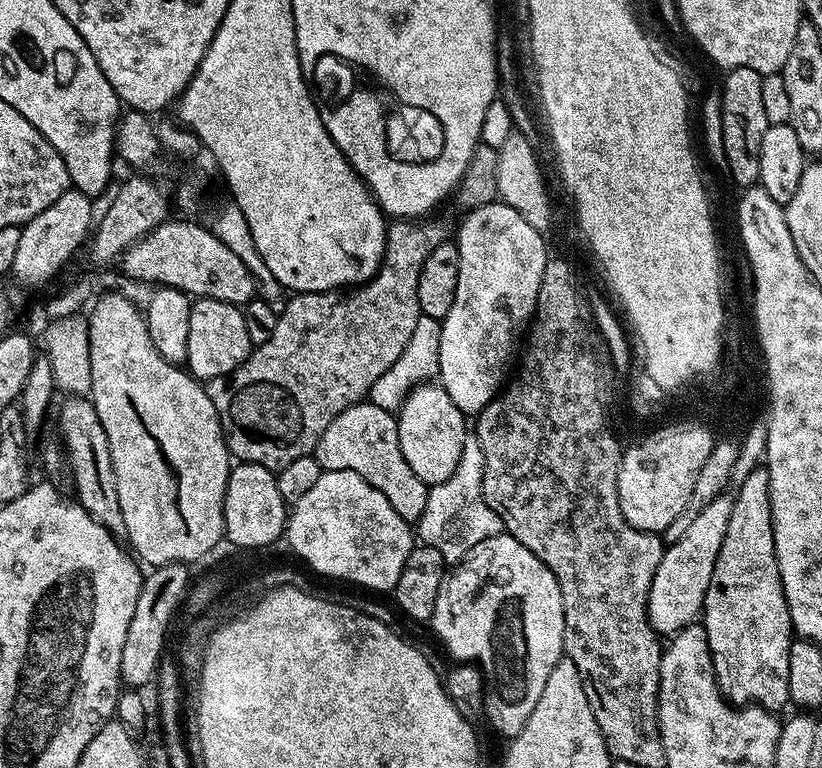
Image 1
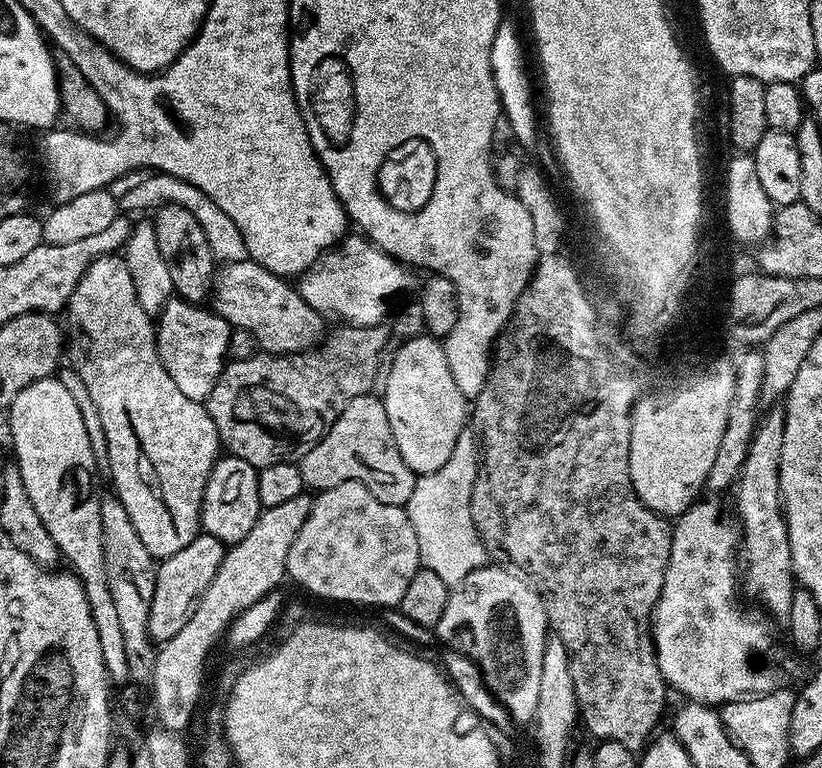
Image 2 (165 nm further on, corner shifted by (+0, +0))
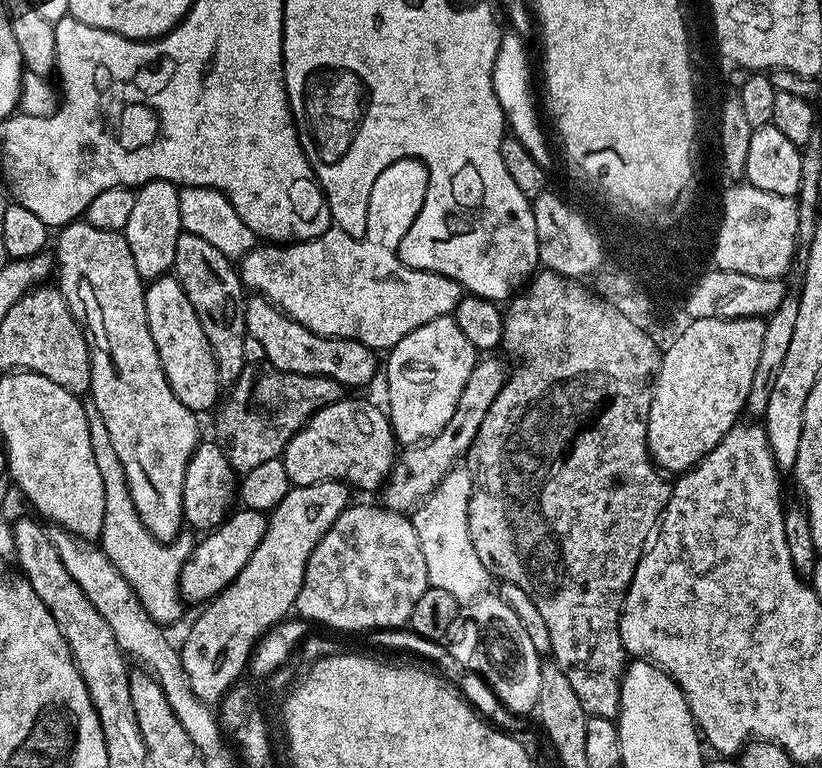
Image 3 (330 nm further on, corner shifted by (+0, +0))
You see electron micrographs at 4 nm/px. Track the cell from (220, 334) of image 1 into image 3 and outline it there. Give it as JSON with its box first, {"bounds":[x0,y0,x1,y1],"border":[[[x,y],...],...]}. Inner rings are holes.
{"bounds":[144,275,222,414],"border":[[[175,275],[159,276],[145,287],[144,301],[150,338],[154,338],[170,390],[174,390],[182,406],[194,413],[203,414],[207,408],[215,409],[222,396],[218,366],[214,362],[210,342],[206,342],[206,334],[202,334],[202,322],[198,322],[198,314],[194,314],[190,298],[186,298],[186,290],[182,290]]]}

